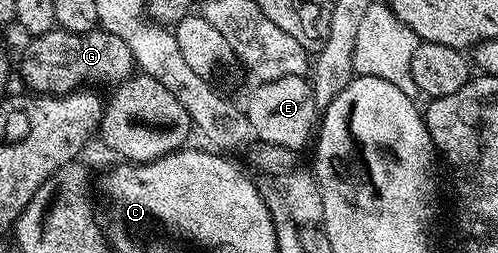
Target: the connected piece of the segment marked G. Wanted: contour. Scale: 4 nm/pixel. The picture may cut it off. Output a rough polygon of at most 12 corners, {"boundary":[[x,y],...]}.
{"boundary":[[122,37],[29,38],[20,79],[37,95],[119,85],[137,70]]}

